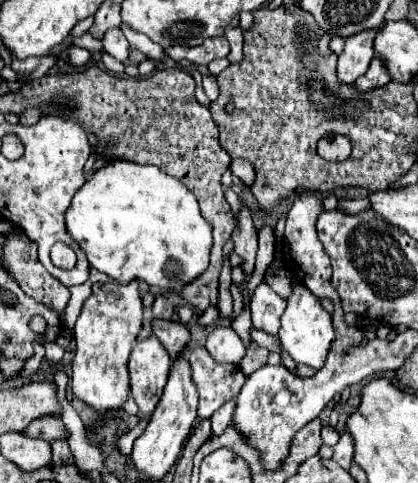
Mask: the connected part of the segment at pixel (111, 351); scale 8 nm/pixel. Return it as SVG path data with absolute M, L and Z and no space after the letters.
M109 280L105 284L95 282L93 284L93 294L85 300L83 310L75 322L75 358L73 358L73 394L87 402L89 406L97 408L97 410L119 410L123 406L123 402L127 400L129 394L129 372L127 372L127 360L133 348L133 342L141 330L141 322L143 322L143 302L141 302L141 294L137 288L137 280L133 280L131 284L119 284L115 280Z

